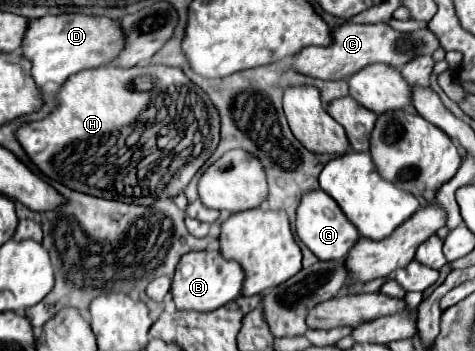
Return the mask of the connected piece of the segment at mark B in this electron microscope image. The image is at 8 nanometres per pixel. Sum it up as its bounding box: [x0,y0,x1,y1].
[172,250,244,312]

